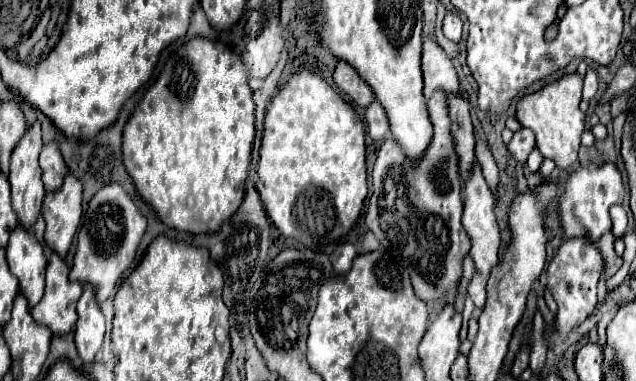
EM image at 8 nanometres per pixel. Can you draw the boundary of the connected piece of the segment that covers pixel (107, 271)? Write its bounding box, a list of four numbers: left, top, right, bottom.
[69,183,147,303]

